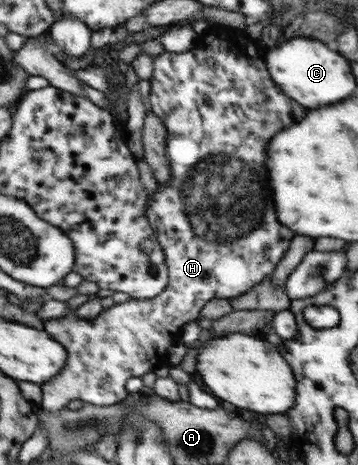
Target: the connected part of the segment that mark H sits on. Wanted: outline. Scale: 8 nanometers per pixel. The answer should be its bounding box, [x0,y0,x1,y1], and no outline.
[40,31,307,413]

